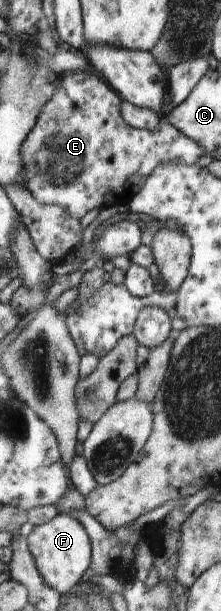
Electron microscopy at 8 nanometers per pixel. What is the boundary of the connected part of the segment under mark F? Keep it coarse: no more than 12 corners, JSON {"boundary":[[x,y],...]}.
{"boundary":[[58,513],[26,540],[47,586],[62,595],[83,580],[92,544]]}

